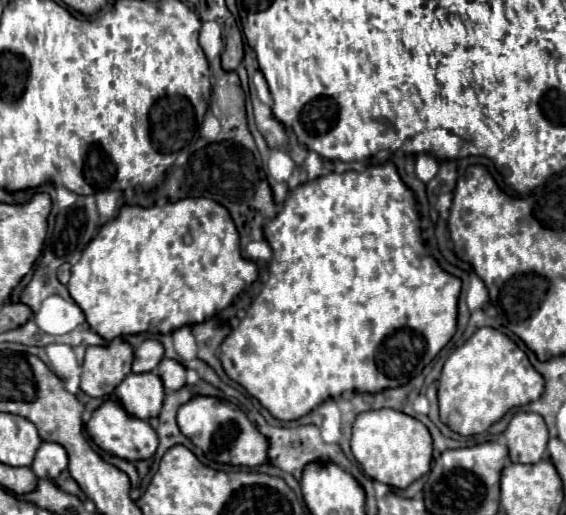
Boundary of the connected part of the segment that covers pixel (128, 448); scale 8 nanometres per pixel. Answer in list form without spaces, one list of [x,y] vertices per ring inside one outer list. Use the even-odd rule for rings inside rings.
[[[113,399],[103,401],[93,411],[91,419],[85,423],[85,429],[87,429],[89,437],[93,439],[93,443],[97,447],[101,447],[103,451],[107,451],[111,455],[117,455],[121,459],[127,459],[127,461],[149,459],[155,453],[157,445],[159,445],[155,429],[143,419],[133,419],[133,415],[125,415],[125,409],[121,407],[121,403],[117,403]]]

